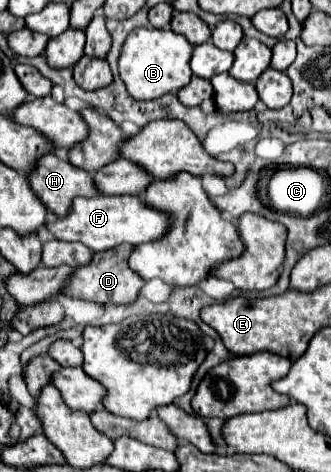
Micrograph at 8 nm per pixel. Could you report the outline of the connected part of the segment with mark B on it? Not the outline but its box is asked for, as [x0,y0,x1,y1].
[119,28,193,100]

